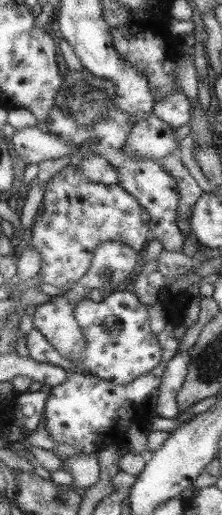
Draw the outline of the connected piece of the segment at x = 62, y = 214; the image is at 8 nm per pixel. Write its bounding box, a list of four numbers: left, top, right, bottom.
[29,164,149,287]

